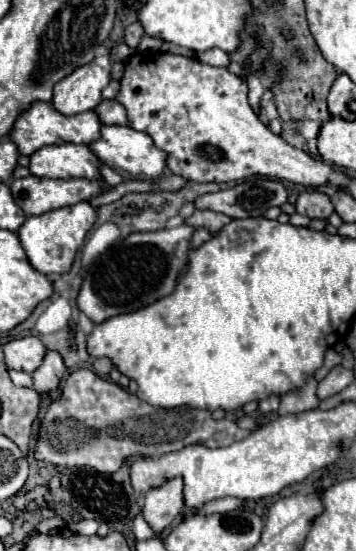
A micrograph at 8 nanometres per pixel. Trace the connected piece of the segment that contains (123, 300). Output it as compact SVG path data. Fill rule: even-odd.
M187 224L177 228L163 228L157 232L135 232L105 250L93 262L81 284L77 298L79 310L97 324L111 316L139 310L171 294L181 270L185 272L191 234L193 226Z

